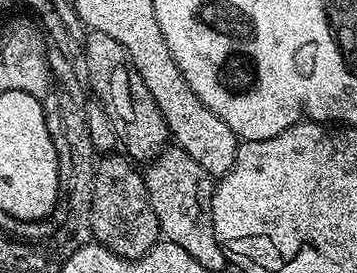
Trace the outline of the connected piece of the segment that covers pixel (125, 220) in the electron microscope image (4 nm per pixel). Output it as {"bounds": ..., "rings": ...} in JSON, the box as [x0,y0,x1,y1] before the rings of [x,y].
{"bounds":[89,156,161,255],"rings":[[[102,156],[94,169],[89,214],[92,238],[101,237],[107,245],[123,255],[149,252],[159,242],[161,234],[158,217],[150,199],[145,199],[139,177],[121,159]]]}

